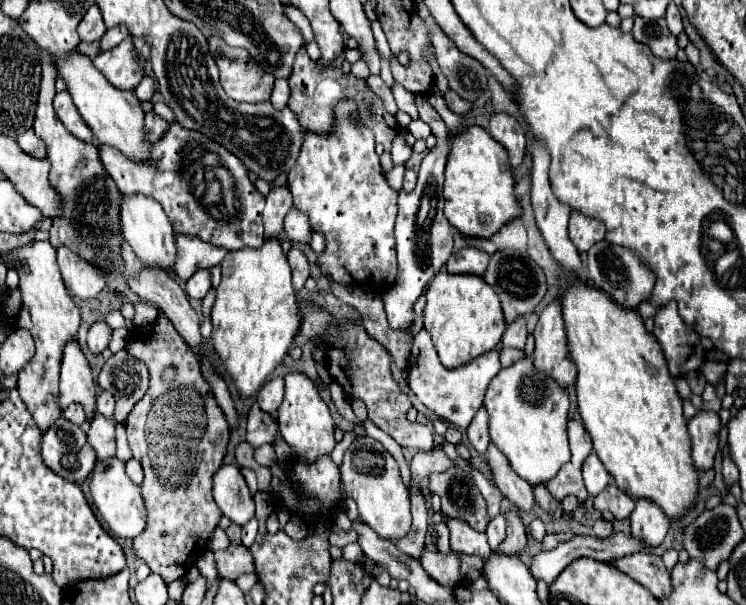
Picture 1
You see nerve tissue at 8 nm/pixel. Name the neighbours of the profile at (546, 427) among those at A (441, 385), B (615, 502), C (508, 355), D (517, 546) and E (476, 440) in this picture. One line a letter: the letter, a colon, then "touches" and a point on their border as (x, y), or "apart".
A: touches (488, 385)
B: apart
C: touches (514, 363)
D: apart
E: touches (489, 422)

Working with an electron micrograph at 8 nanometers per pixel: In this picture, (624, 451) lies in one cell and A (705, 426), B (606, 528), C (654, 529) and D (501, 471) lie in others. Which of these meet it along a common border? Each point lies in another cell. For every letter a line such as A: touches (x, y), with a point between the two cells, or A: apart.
A: touches (691, 446)
B: apart
C: touches (657, 505)
D: apart

